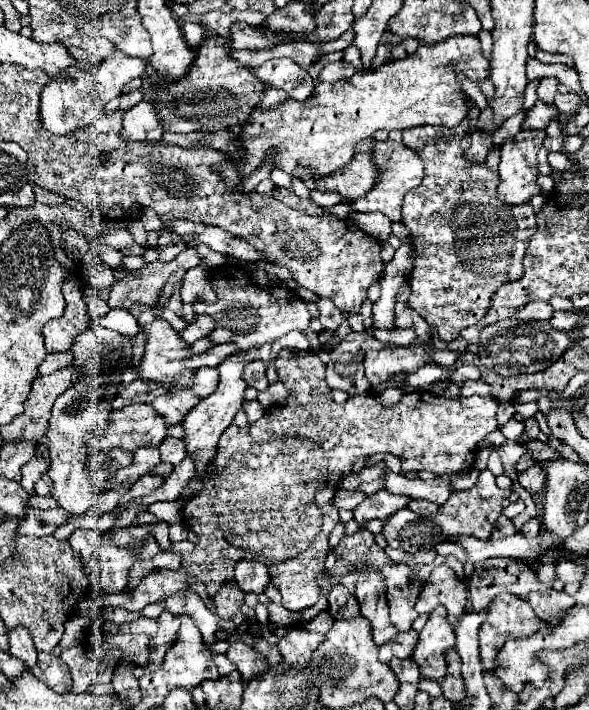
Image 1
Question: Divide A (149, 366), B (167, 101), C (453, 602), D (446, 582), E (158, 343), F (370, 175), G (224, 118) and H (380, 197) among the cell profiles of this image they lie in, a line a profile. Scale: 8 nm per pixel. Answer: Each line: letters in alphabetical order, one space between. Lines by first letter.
A E
B G
C D
F
H

